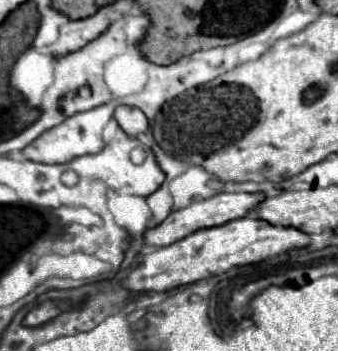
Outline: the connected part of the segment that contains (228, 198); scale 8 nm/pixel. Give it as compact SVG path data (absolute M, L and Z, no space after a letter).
M215 193L213 197L209 199L201 199L201 201L193 201L191 205L183 207L183 209L177 209L173 211L163 223L159 223L157 227L151 227L143 233L143 243L145 245L153 245L153 247L163 247L163 245L171 245L187 235L191 235L193 231L197 229L203 229L203 227L215 227L215 225L223 225L227 221L233 221L233 219L239 219L239 217L245 217L249 215L249 211L259 203L263 201L263 195L259 193Z

